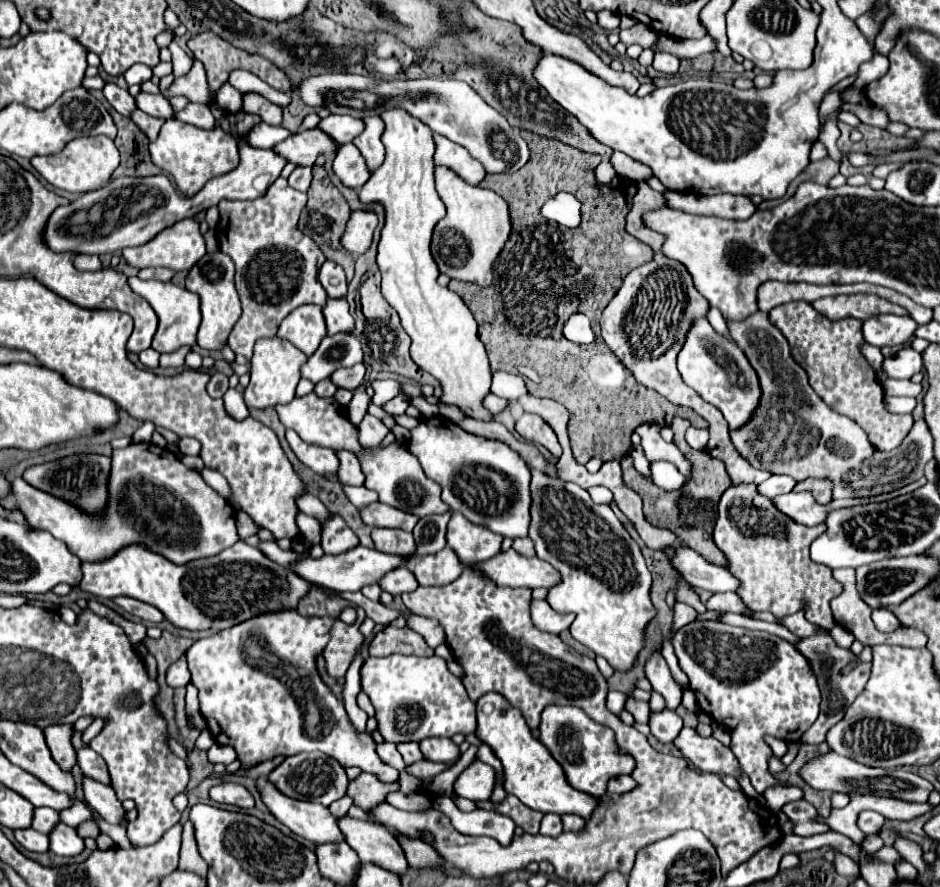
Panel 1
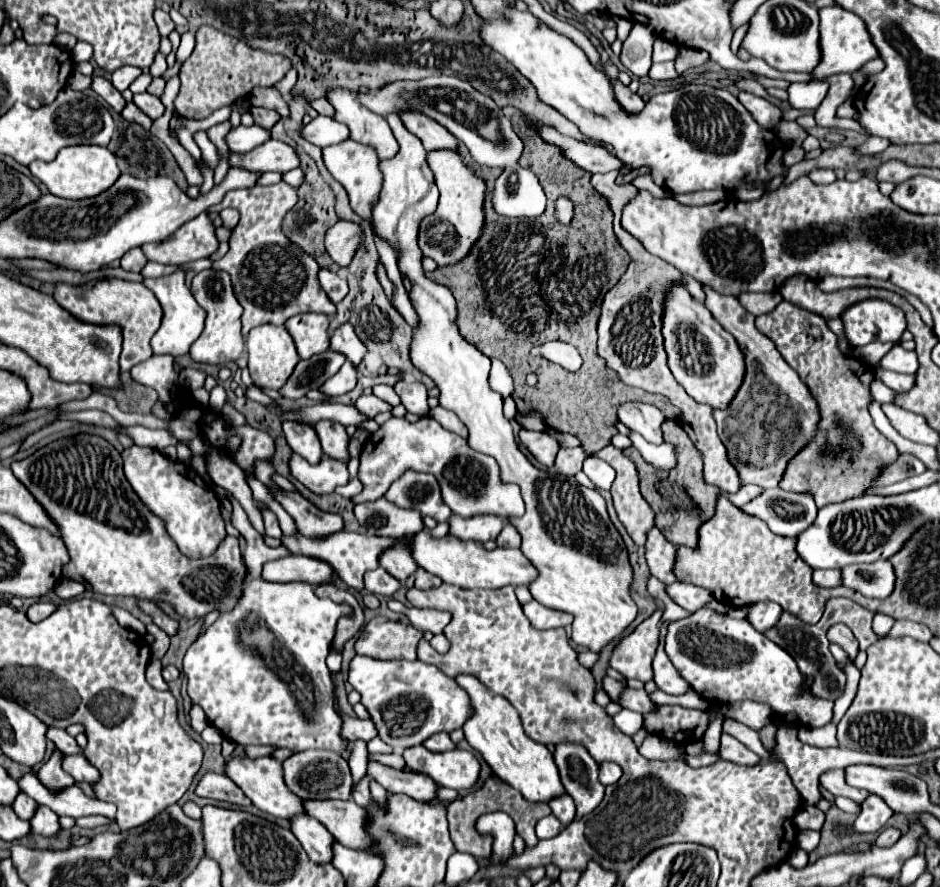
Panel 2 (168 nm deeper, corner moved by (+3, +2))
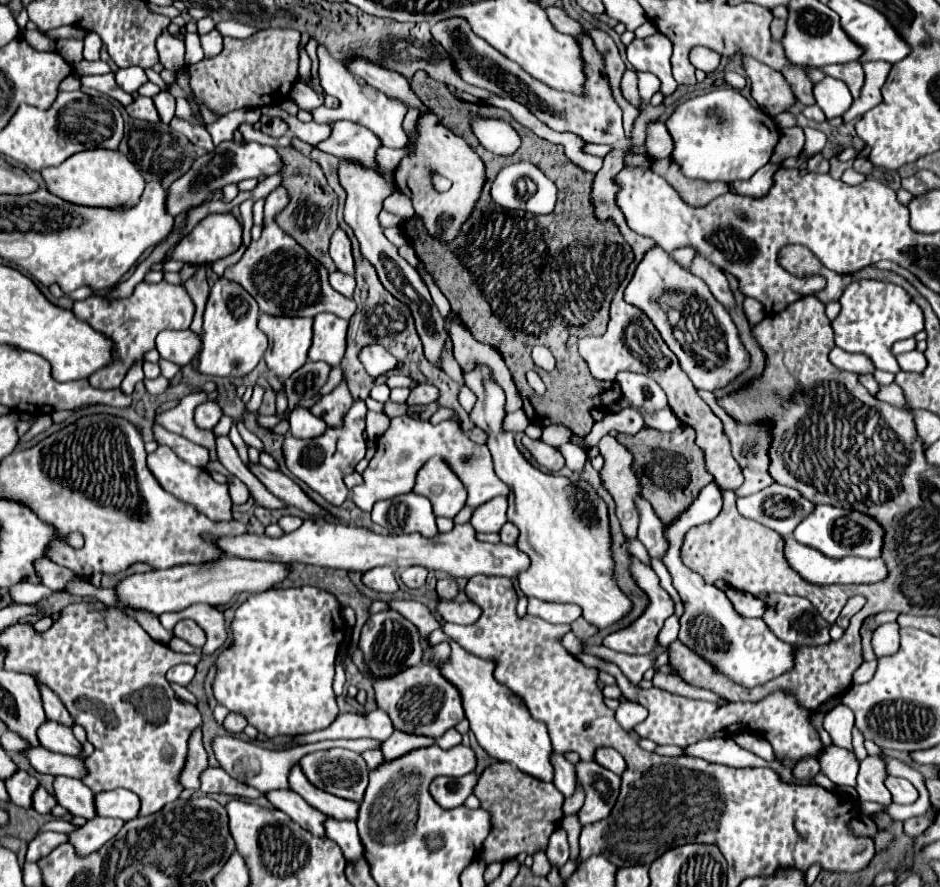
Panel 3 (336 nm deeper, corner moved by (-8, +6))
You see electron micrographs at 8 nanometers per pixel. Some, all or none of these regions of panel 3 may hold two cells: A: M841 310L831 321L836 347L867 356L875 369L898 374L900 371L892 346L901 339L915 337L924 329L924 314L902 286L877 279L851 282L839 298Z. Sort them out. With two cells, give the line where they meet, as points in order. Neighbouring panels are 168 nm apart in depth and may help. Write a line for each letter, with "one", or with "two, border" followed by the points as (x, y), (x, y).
A: one

